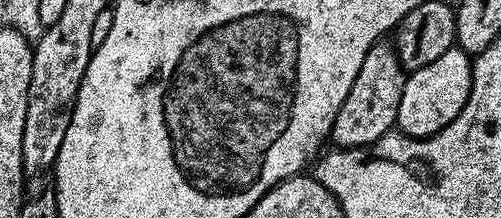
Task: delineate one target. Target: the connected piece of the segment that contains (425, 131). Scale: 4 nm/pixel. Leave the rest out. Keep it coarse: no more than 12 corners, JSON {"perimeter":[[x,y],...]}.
{"perimeter":[[457,48],[409,71],[397,129],[431,138],[468,100],[471,55]]}

